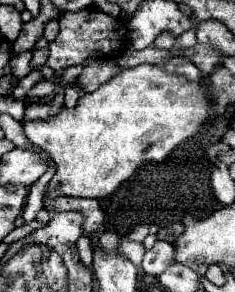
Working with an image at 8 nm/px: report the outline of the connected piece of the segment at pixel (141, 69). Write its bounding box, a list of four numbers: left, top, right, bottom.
[22,64,210,200]

